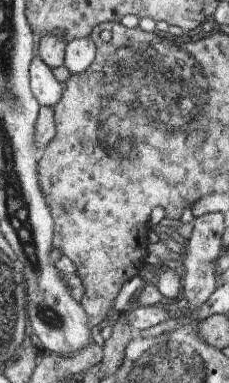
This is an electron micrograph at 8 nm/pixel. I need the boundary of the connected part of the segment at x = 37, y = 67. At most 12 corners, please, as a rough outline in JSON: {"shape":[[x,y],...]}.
{"shape":[[36,49],[31,86],[42,107],[56,107],[63,84]]}

